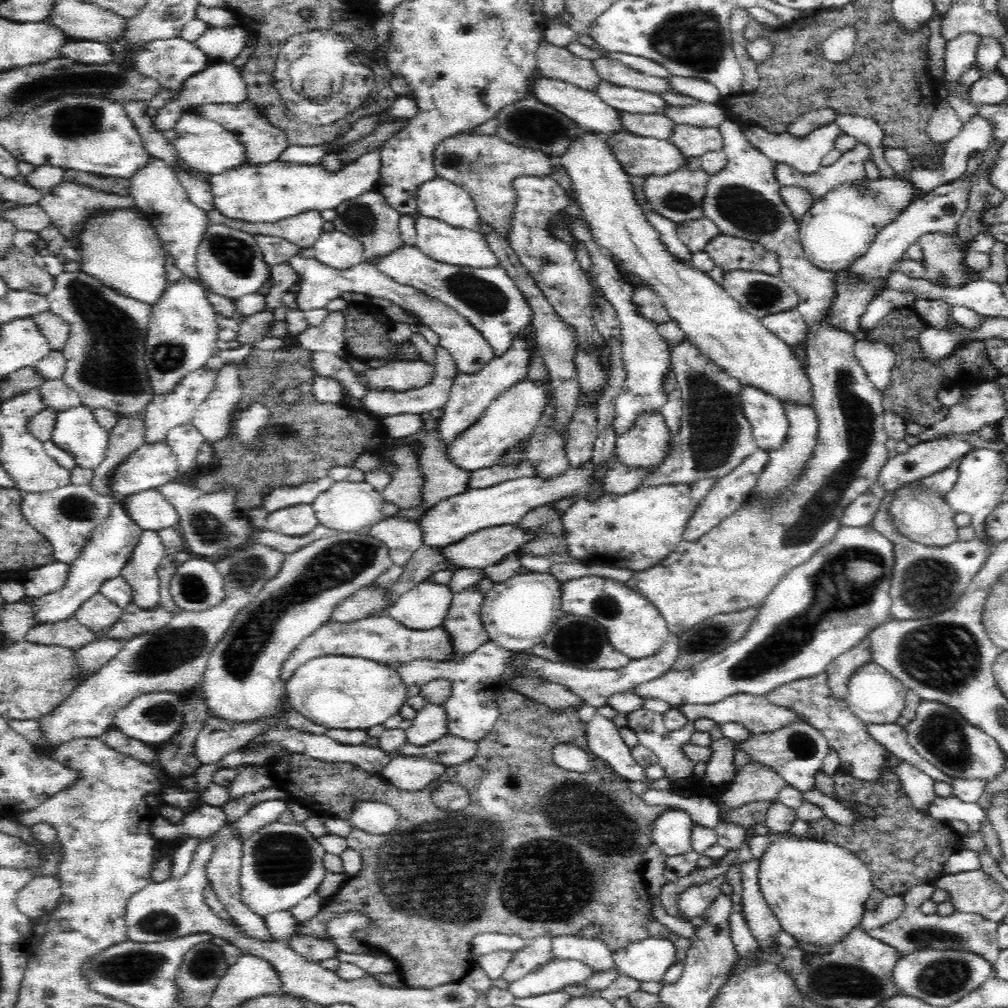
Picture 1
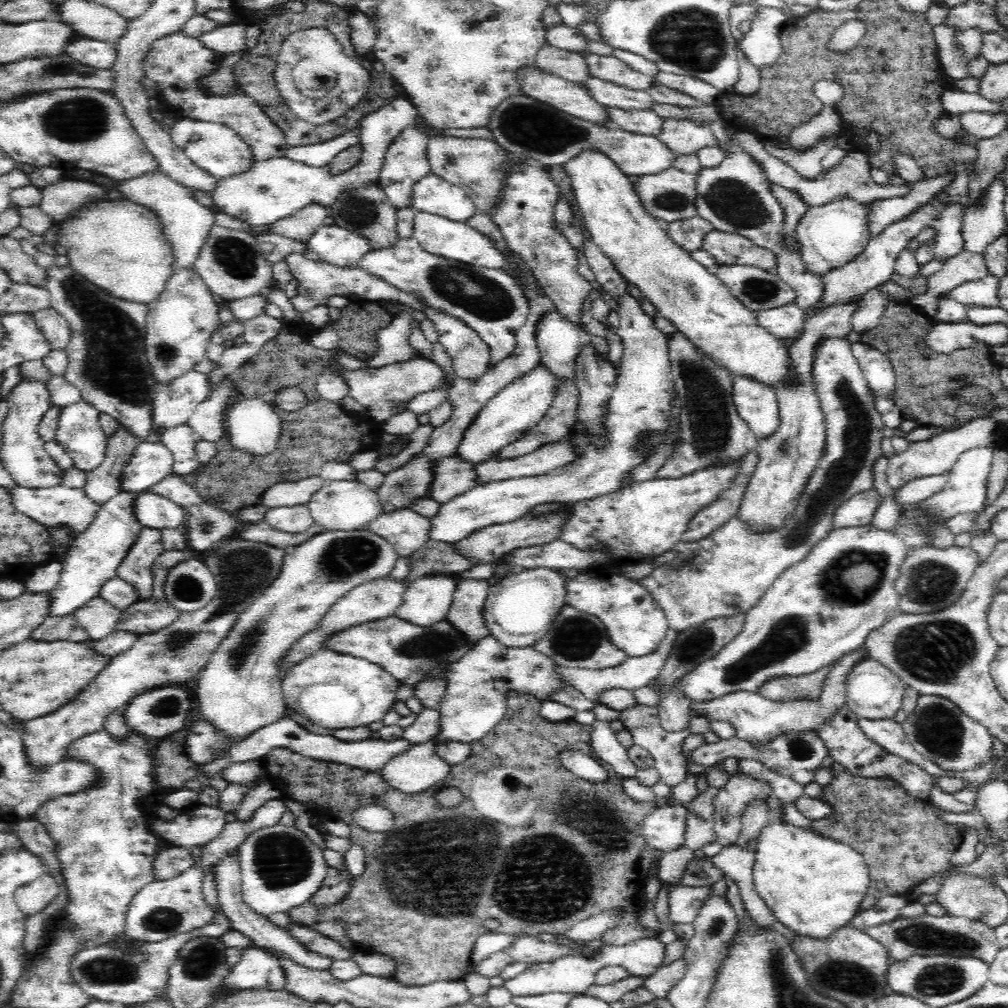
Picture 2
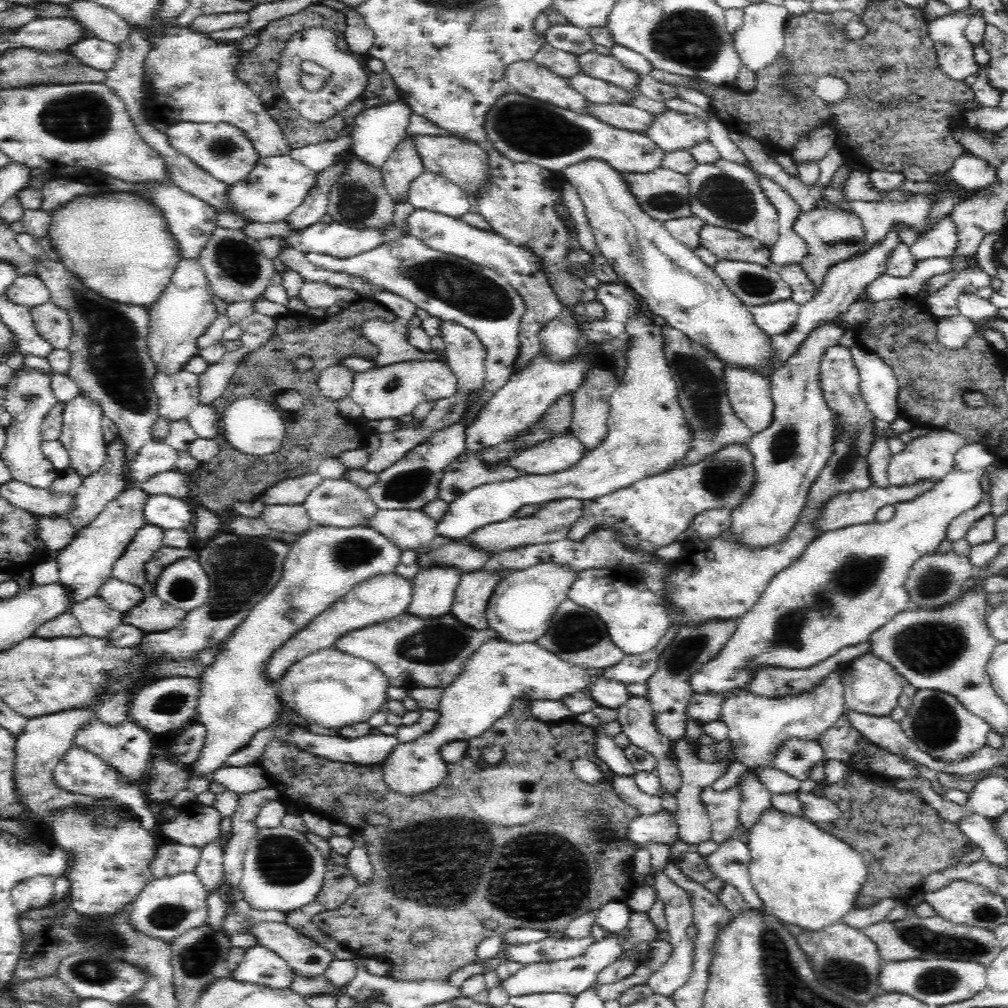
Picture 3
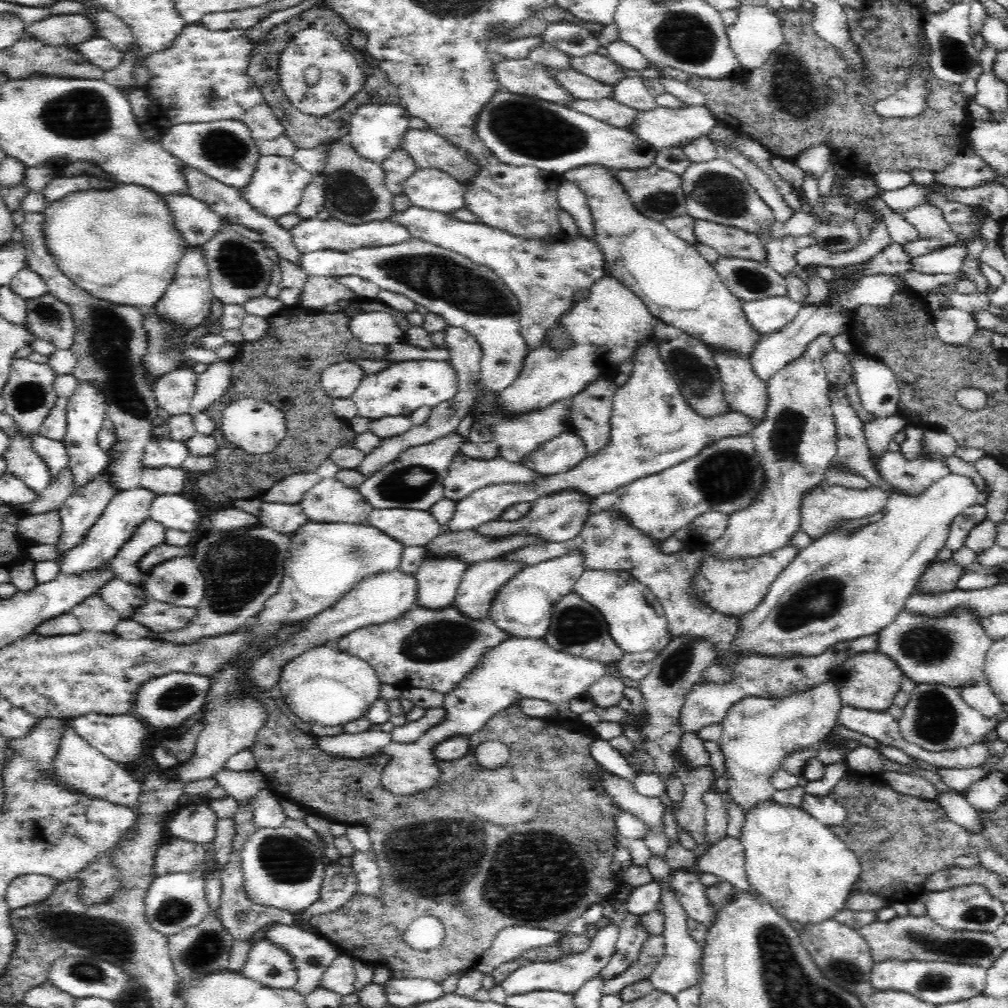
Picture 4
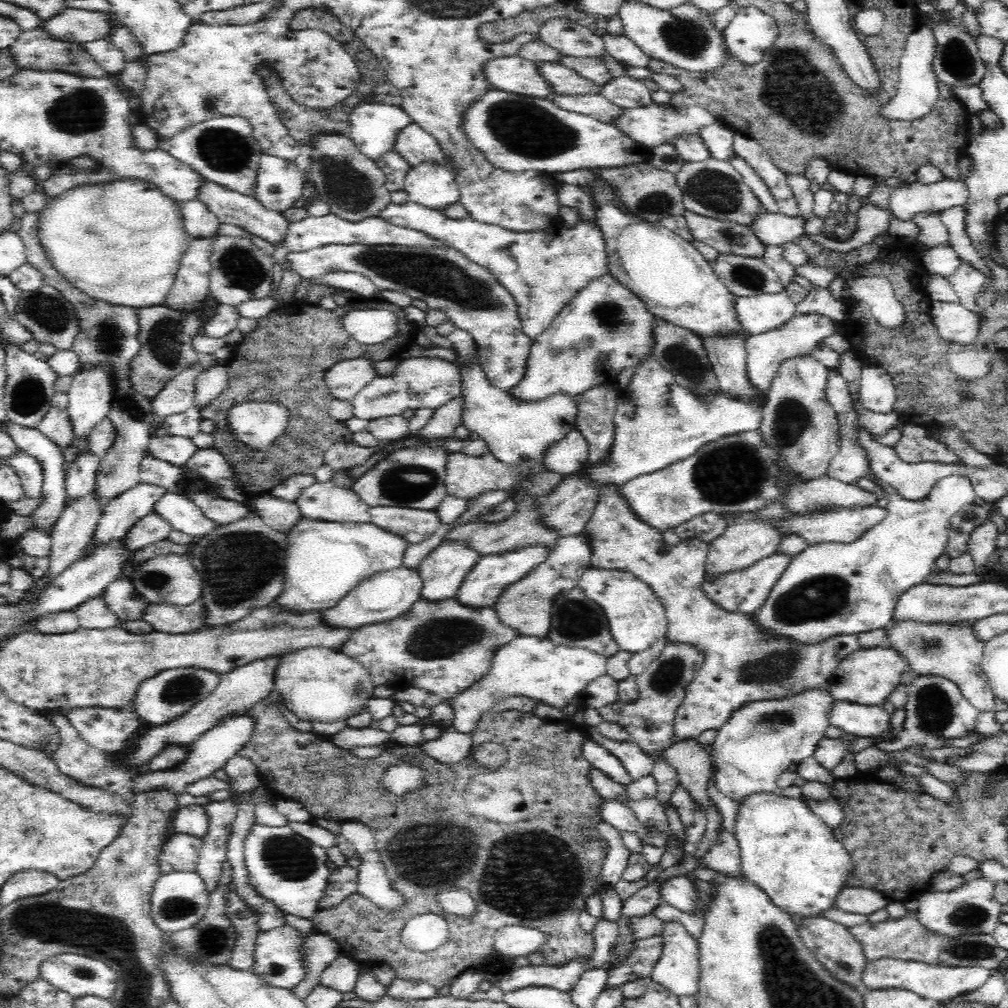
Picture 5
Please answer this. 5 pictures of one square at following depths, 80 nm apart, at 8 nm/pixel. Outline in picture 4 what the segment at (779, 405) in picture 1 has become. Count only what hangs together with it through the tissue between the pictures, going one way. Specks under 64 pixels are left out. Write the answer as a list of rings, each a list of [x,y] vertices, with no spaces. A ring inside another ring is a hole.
[[[714,350],[714,360],[724,389],[724,398],[738,414],[749,418],[754,427],[766,420],[768,381],[760,378],[745,358]]]

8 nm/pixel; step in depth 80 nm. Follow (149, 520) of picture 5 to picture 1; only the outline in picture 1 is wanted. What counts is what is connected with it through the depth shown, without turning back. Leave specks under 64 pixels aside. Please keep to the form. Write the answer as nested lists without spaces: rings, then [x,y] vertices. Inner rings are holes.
[[[144,530],[132,558],[122,569],[121,575],[130,583],[132,589],[131,603],[140,610],[160,608],[162,597],[158,566],[168,554],[157,531]]]

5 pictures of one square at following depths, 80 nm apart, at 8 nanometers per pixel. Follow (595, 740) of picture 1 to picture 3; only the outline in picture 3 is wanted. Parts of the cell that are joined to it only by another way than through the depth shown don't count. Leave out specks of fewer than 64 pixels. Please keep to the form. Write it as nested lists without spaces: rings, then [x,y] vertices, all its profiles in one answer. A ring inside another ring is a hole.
[[[602,723],[595,728],[595,732],[595,750],[598,757],[606,762],[610,770],[615,772],[615,774],[632,777],[636,770],[634,770],[634,766],[630,763],[626,754],[624,754],[624,748],[620,748],[620,746],[614,742],[612,736],[605,734],[604,725],[602,725]]]

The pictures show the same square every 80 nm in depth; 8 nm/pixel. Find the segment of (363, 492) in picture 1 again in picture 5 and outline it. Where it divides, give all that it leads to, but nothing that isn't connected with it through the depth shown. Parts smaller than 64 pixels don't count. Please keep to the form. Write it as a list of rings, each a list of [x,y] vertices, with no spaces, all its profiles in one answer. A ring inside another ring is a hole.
[[[318,481],[302,490],[295,500],[305,518],[328,522],[368,523],[370,505],[354,489],[340,487],[336,481]]]

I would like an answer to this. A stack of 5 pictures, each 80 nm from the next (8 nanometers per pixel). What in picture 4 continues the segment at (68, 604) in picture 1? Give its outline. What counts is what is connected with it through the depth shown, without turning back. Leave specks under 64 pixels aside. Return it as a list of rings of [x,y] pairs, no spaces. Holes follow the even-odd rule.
[[[141,486],[130,490],[120,490],[107,504],[98,520],[86,531],[81,541],[61,554],[58,570],[66,576],[82,576],[90,572],[102,572],[111,566],[112,560],[121,548],[132,538],[136,528],[144,522],[151,500],[156,496]]]

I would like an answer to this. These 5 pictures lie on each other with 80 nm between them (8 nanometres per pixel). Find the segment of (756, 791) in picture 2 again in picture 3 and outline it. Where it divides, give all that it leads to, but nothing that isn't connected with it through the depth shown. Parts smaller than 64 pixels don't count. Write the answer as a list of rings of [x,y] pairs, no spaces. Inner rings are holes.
[[[740,782],[722,792],[718,792],[715,786],[705,786],[701,800],[711,821],[711,840],[719,845],[735,840],[734,832],[738,828],[740,808],[744,801]]]

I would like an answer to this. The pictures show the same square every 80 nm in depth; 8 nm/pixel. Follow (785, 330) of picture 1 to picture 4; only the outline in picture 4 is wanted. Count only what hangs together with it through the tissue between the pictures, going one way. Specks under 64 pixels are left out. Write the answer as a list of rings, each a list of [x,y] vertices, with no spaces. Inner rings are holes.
[[[774,296],[742,304],[749,322],[763,336],[778,333],[790,325],[802,306],[802,303],[792,300],[789,296]]]

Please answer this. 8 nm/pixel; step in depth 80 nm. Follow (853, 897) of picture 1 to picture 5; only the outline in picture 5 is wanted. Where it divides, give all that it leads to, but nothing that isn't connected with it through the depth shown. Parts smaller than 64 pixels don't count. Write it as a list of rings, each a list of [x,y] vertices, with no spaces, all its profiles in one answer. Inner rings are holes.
[[[755,794],[748,799],[748,801],[740,803],[740,810],[738,810],[738,818],[736,819],[733,833],[740,845],[742,870],[747,879],[760,890],[763,890],[770,897],[774,906],[778,906],[782,912],[786,912],[792,916],[801,916],[802,919],[820,917],[822,914],[828,912],[828,910],[833,909],[835,907],[834,904],[838,900],[838,894],[847,887],[850,876],[852,876],[854,868],[856,868],[852,855],[850,855],[849,850],[846,850],[842,841],[834,836],[833,829],[806,807],[806,803],[804,803],[802,797],[788,798],[781,794]]]

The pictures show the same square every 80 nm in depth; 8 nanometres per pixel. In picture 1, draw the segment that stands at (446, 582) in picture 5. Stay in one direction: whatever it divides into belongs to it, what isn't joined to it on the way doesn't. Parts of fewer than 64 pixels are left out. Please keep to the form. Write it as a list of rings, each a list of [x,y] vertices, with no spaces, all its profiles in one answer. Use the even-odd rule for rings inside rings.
[[[420,582],[386,611],[394,621],[410,630],[430,630],[443,626],[453,592],[448,585]]]

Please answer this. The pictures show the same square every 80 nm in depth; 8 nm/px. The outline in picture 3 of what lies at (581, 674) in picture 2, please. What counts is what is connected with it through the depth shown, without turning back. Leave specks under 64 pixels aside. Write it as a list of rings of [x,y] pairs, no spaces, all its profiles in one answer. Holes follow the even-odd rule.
[[[671,626],[661,638],[658,646],[650,652],[640,655],[626,654],[616,666],[603,669],[600,678],[592,680],[592,685],[586,688],[586,692],[590,694],[593,686],[601,679],[622,683],[626,687],[634,684],[647,684],[650,678],[654,677],[657,667],[660,665],[660,658],[666,652],[666,648],[672,642],[672,639],[677,635],[677,631],[677,628]]]

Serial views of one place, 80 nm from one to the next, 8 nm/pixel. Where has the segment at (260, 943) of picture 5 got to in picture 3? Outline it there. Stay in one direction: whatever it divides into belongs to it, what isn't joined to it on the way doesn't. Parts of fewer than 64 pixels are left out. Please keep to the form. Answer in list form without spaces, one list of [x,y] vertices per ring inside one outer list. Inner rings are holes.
[[[256,944],[255,946],[252,946],[252,948],[246,950],[242,962],[230,972],[230,976],[238,982],[282,989],[290,986],[294,971],[282,957],[278,956],[278,954]]]

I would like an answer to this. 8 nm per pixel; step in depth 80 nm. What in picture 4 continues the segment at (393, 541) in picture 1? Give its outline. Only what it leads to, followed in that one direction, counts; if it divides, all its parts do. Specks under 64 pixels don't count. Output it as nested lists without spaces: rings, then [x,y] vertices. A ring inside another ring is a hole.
[[[375,508],[369,524],[406,546],[426,546],[440,534],[441,524],[429,510]]]

